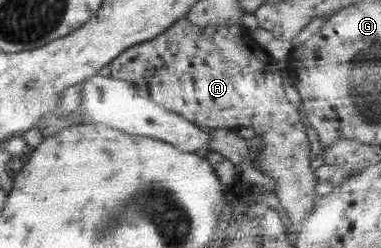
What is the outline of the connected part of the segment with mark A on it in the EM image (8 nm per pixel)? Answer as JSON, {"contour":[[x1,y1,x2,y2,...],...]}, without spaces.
{"contour":[[184,17,156,38,126,48,108,65,111,77,134,84,137,90,147,94,155,104,176,112,198,127,232,130,253,128,256,134,263,137,255,168,275,181,276,196,281,203,282,212,287,216,291,230,297,231,316,201,315,164,309,160,311,151,314,150,309,146,299,112,285,98,283,78,279,76,276,61,265,54,265,49,254,41,242,25,197,26]]}

